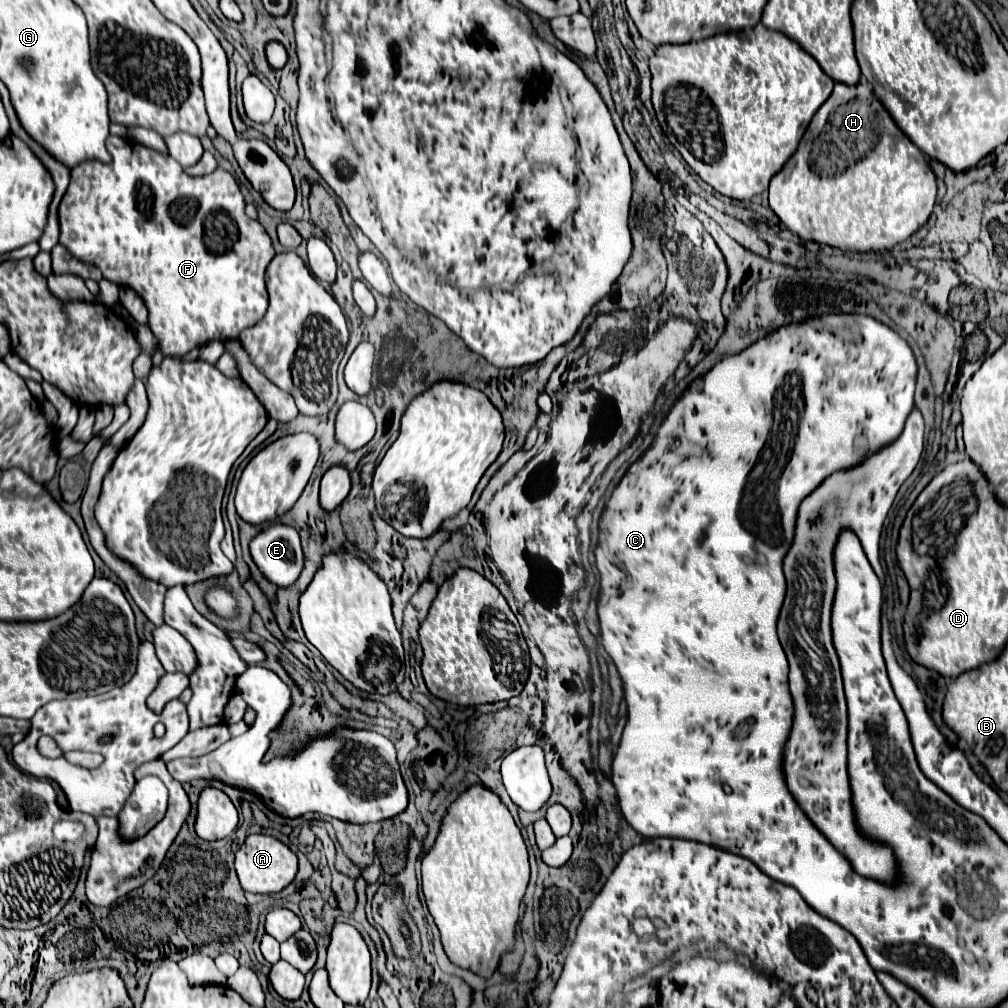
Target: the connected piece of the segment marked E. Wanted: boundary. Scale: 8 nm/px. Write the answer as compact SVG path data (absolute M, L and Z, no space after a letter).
M276 523L250 541L250 553L264 577L276 587L290 587L302 571L304 555L294 527Z

